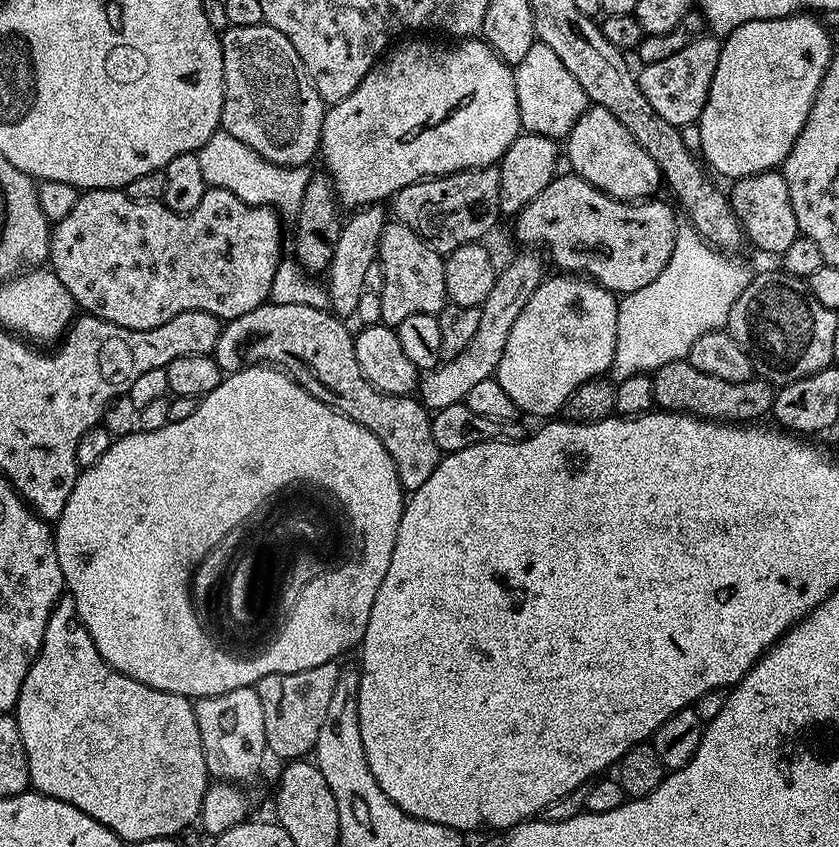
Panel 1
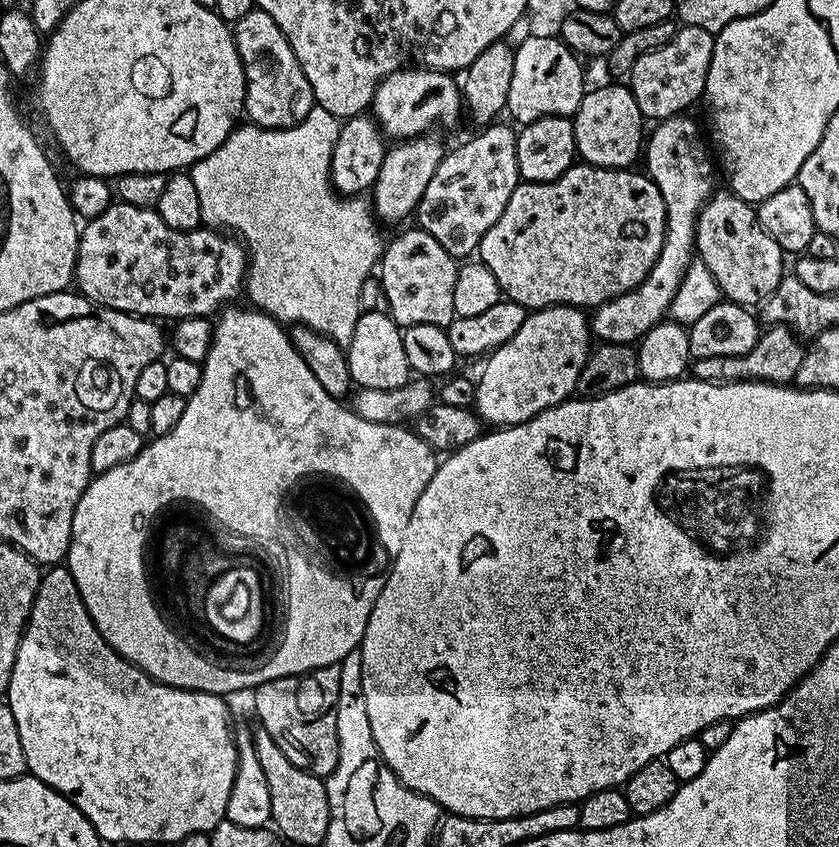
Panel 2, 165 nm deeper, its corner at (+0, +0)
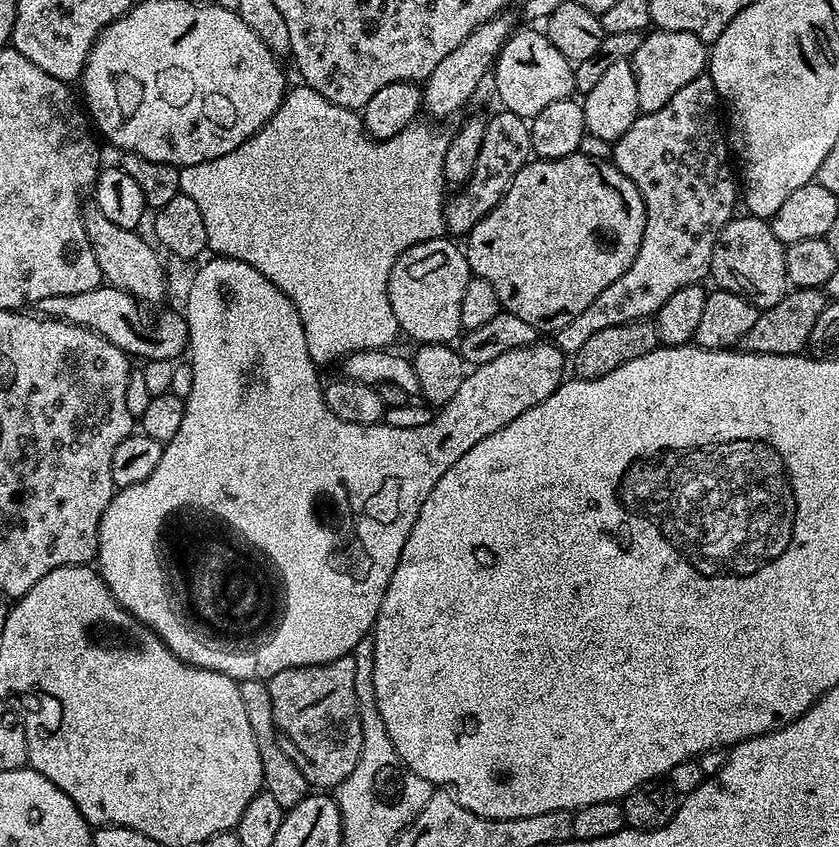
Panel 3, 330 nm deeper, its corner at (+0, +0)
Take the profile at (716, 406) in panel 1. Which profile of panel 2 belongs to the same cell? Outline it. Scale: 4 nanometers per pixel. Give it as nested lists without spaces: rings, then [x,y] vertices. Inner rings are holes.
[[[773,324],[761,331],[758,342],[754,342],[754,350],[750,354],[738,354],[730,358],[693,359],[690,372],[695,379],[705,380],[711,384],[733,384],[743,380],[760,380],[763,384],[791,385],[798,374],[798,366],[802,366],[806,348],[801,337],[784,324]]]

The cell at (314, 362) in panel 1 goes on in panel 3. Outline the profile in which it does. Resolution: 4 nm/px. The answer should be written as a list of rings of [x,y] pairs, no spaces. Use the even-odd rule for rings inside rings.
[[[101,286],[94,290],[82,290],[82,294],[58,294],[54,298],[42,298],[34,306],[35,315],[43,316],[46,320],[61,320],[67,324],[77,324],[83,328],[88,328],[92,332],[97,332],[106,342],[114,342],[118,350],[128,353],[129,357],[145,360],[170,360],[173,362],[181,359],[180,355],[185,355],[188,347],[188,321],[183,315],[176,312],[164,312],[161,316],[147,316],[143,312],[141,301],[138,301],[130,293],[124,292],[120,288],[111,286]]]

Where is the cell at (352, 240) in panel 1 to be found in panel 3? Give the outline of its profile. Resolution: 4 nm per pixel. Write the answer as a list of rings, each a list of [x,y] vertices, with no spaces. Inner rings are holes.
[[[501,14],[490,18],[490,22],[484,22],[466,38],[434,70],[428,75],[427,80],[422,84],[422,108],[425,113],[429,112],[429,117],[452,116],[468,99],[476,96],[478,86],[482,78],[486,78],[496,67],[496,60],[500,57],[500,52],[504,49],[504,43],[512,35],[514,25],[508,14]]]

